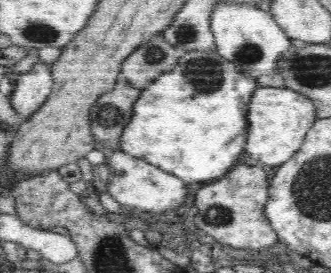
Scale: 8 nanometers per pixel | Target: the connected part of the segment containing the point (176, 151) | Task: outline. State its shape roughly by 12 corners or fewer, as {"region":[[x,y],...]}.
{"region":[[187,52],[140,91],[120,153],[188,185],[244,151],[255,79]]}

